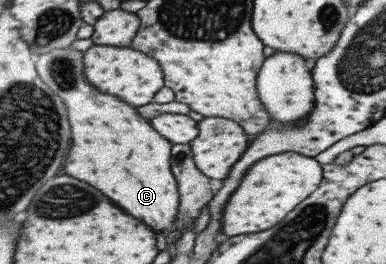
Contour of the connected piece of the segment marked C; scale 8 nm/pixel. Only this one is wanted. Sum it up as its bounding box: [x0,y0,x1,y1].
[36,45,178,232]

